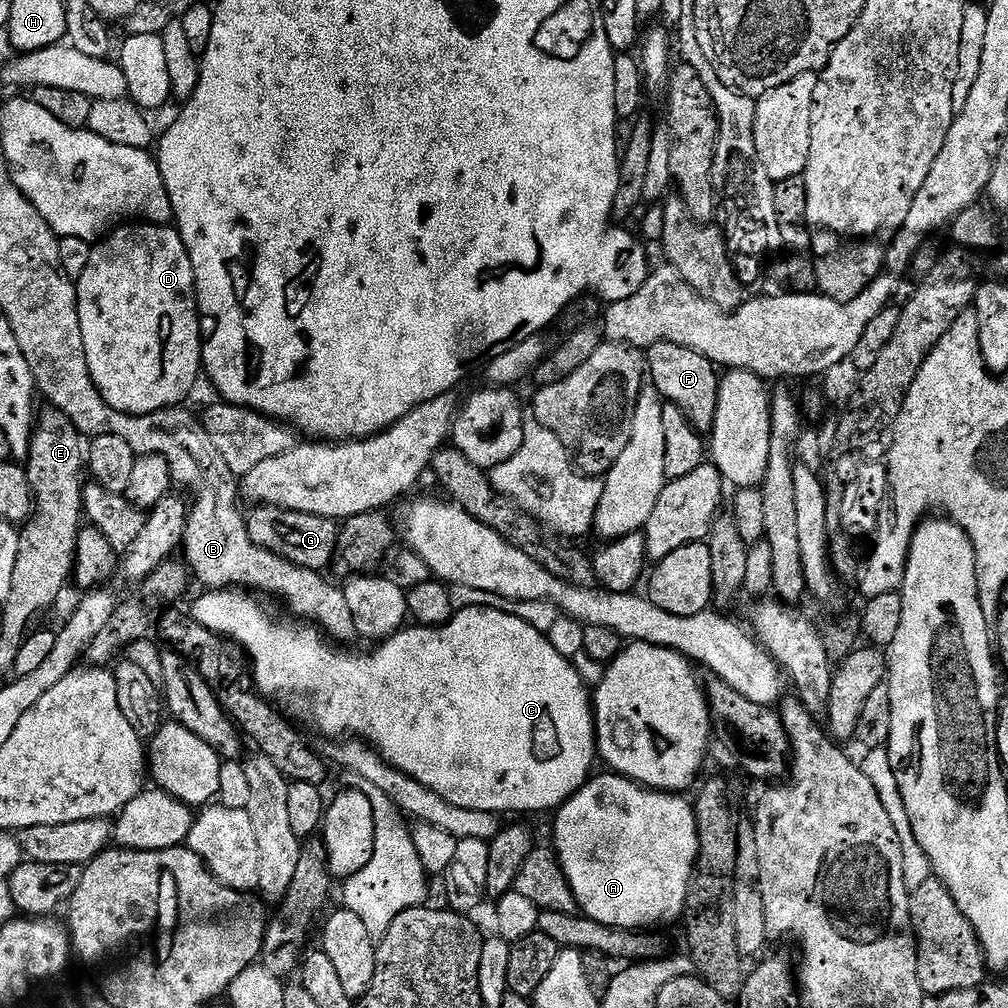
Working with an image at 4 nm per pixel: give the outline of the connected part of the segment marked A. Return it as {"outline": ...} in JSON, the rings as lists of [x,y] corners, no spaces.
{"outline":[[[593,775],[555,813],[554,851],[564,867],[579,911],[589,920],[615,928],[652,930],[660,926],[656,924],[672,924],[685,915],[688,891],[696,875],[696,859],[700,857],[693,801],[684,794],[646,788],[625,776],[607,775]]]}

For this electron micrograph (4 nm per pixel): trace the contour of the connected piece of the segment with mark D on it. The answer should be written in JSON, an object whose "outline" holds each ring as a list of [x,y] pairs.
{"outline":[[[128,222],[108,233],[93,247],[90,254],[90,266],[82,270],[82,274],[75,281],[76,301],[78,302],[78,322],[82,326],[82,346],[86,346],[86,366],[90,366],[90,374],[106,402],[114,406],[114,410],[141,416],[157,412],[163,408],[175,408],[185,403],[184,399],[192,392],[196,379],[202,376],[202,361],[200,350],[202,347],[202,317],[200,307],[196,301],[196,279],[194,266],[190,262],[190,254],[182,242],[179,231],[175,227],[147,222]]]}

